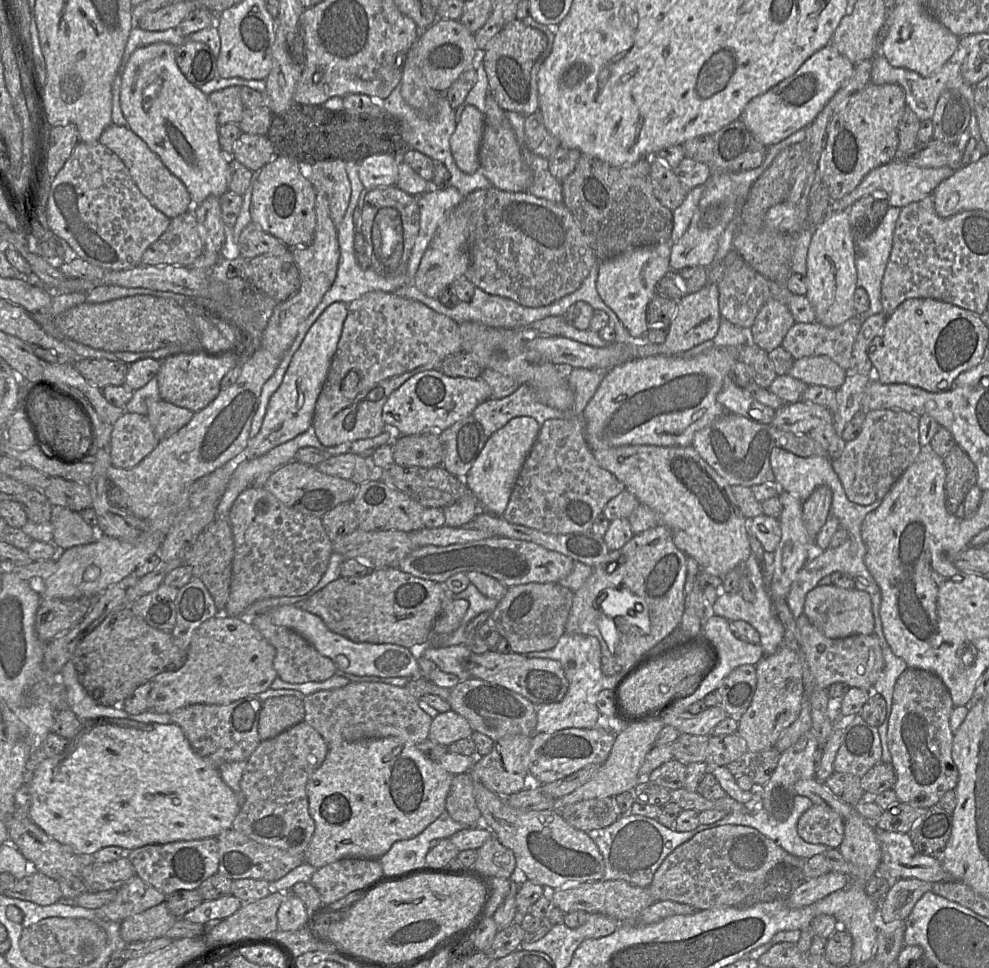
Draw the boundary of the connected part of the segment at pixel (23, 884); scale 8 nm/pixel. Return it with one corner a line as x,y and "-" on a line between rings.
31,871
2,894
41,906
48,906
62,900
58,881
36,871

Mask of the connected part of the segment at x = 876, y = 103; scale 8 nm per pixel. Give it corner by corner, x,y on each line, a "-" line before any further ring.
871,82
838,109
828,123
826,143
819,160
821,183
828,189
831,201
855,190
871,170
896,159
898,127
905,109
905,92
901,86

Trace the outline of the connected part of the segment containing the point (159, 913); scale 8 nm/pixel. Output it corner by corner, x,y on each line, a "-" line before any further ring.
163,902
122,921
120,935
127,944
160,938
166,935
176,919

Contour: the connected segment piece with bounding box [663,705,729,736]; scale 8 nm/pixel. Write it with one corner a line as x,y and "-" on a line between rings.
719,705
706,707
698,714
691,714
687,711
680,714
665,714
663,722
665,726
672,726
678,730
679,734
691,734
710,736
713,728
728,714

